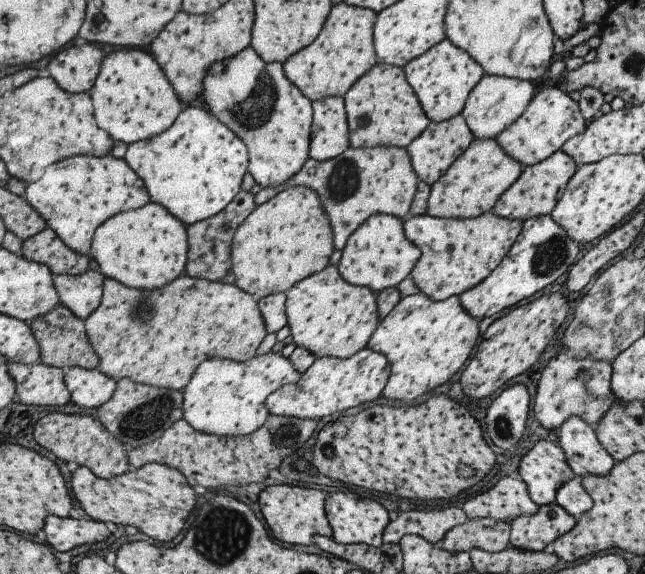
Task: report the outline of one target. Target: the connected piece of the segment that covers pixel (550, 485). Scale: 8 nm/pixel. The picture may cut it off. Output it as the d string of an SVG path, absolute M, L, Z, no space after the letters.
M549 441L536 443L521 459L518 472L527 484L530 498L540 507L554 503L563 484L580 478L570 468L560 445Z

